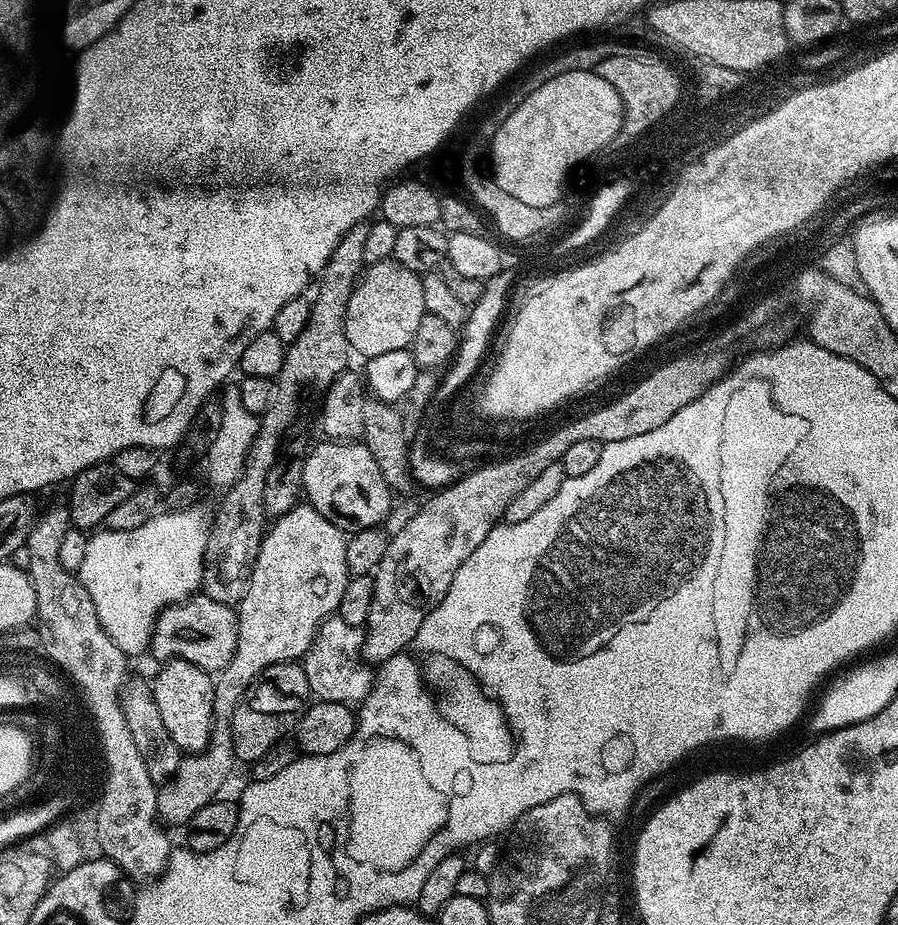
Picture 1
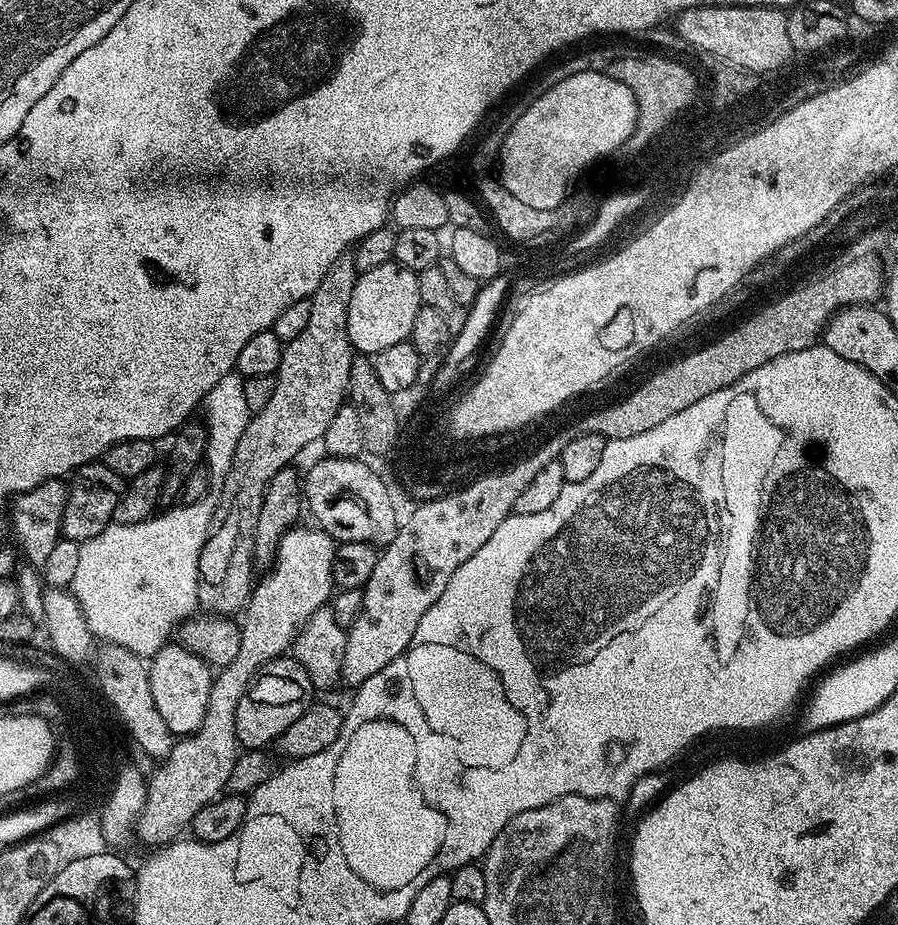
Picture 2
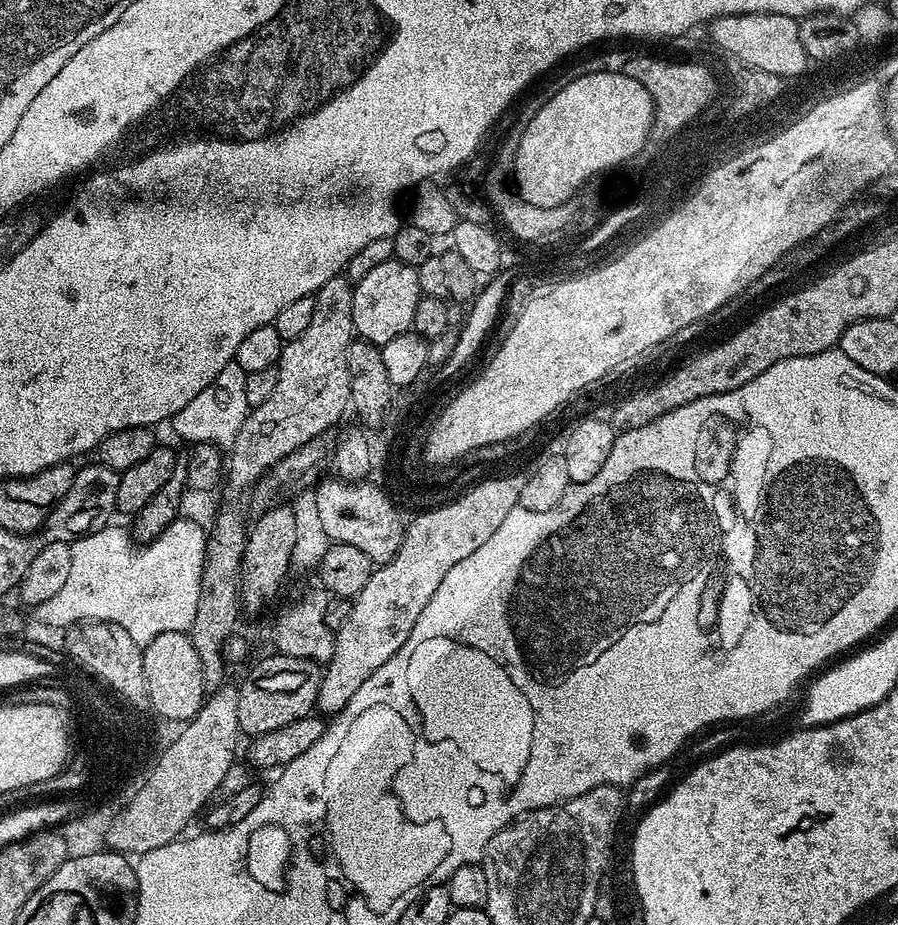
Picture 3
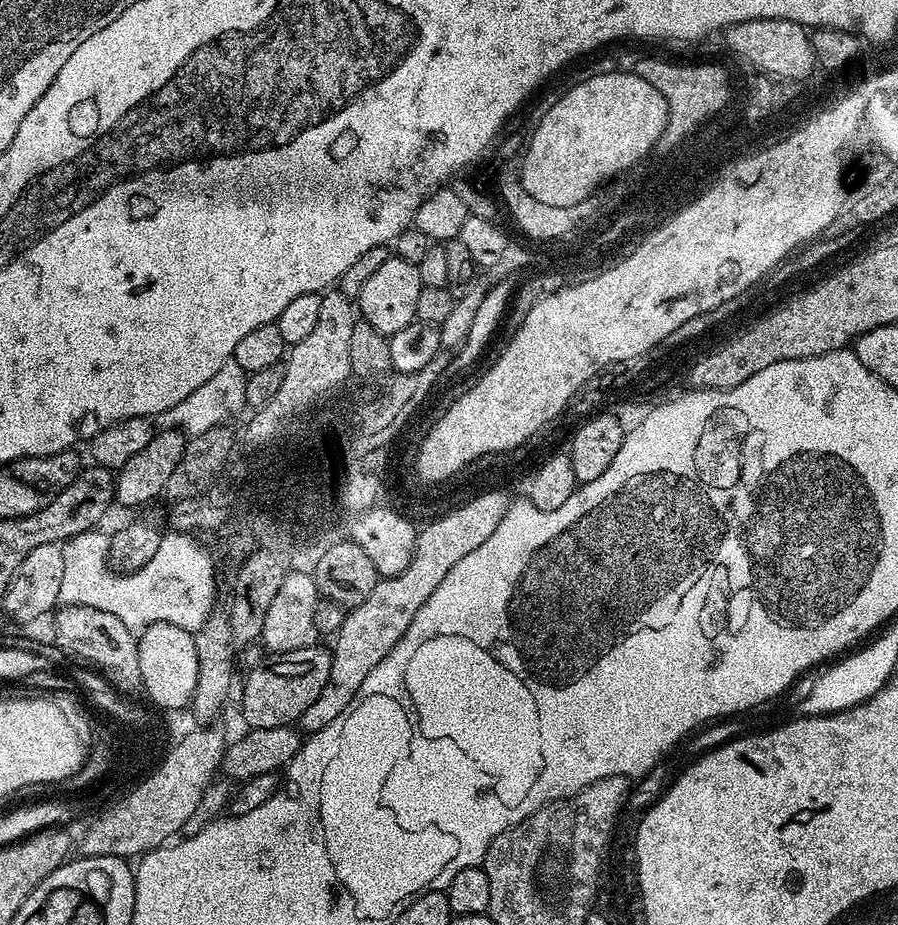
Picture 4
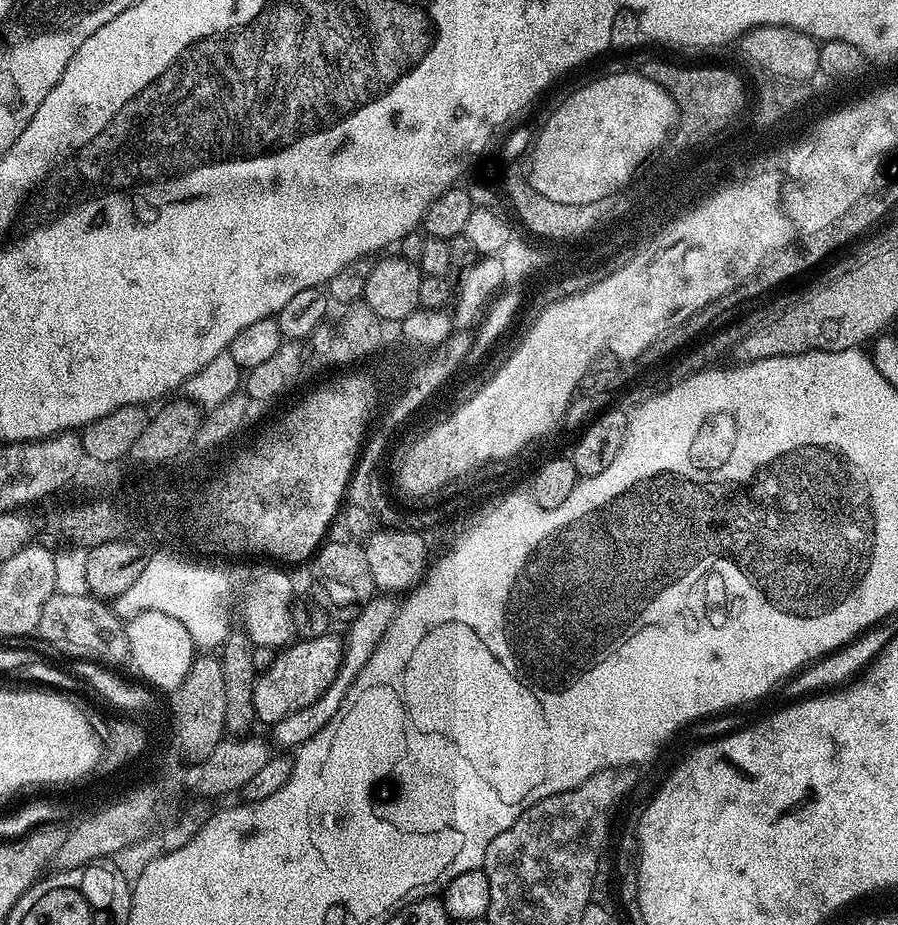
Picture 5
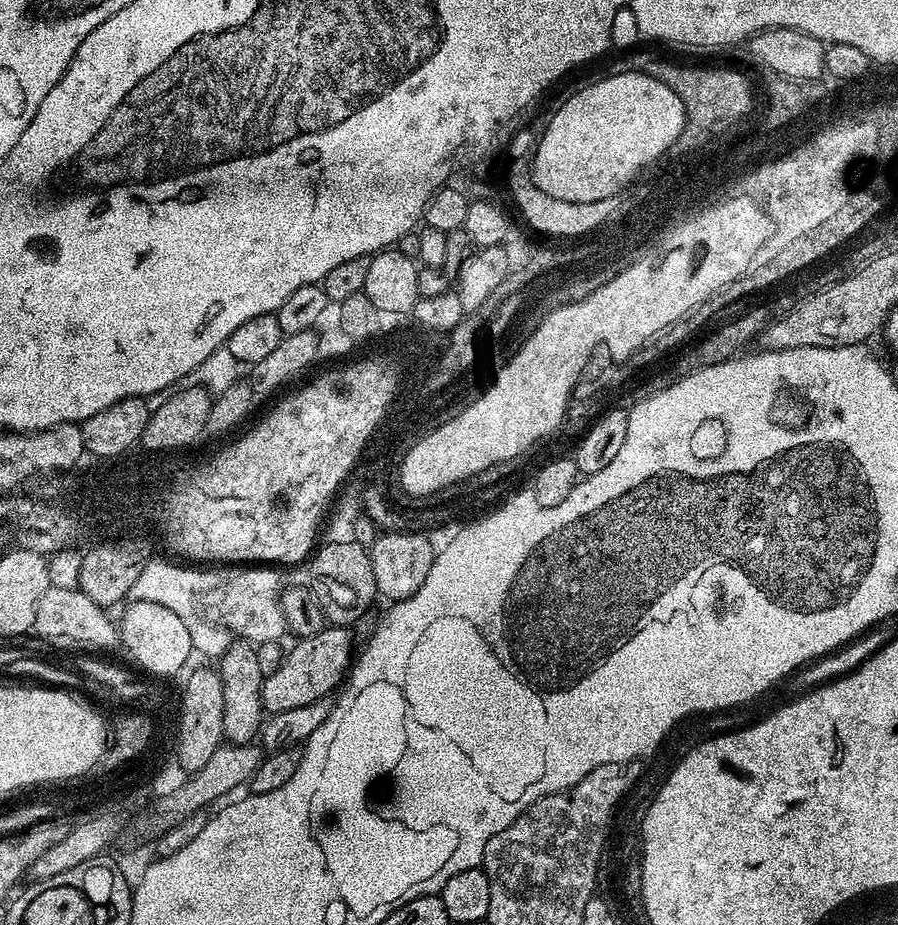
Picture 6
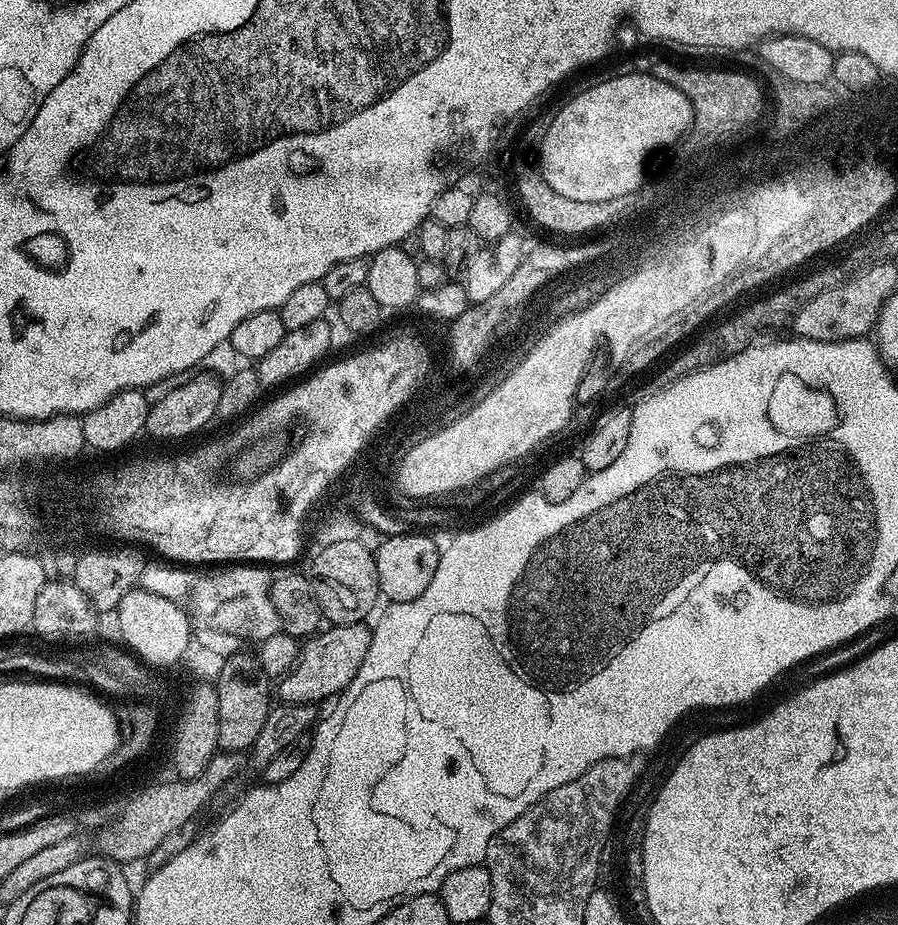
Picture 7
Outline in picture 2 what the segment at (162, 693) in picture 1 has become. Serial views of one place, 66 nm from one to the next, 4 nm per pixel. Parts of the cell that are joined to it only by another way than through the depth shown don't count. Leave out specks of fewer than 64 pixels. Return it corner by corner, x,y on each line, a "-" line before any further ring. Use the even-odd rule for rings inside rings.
169,642
151,657
148,677
154,706
158,706
158,714
162,714
173,737
183,738
196,732
198,726
202,726
206,702
210,702
213,669
196,653
186,650
178,642

